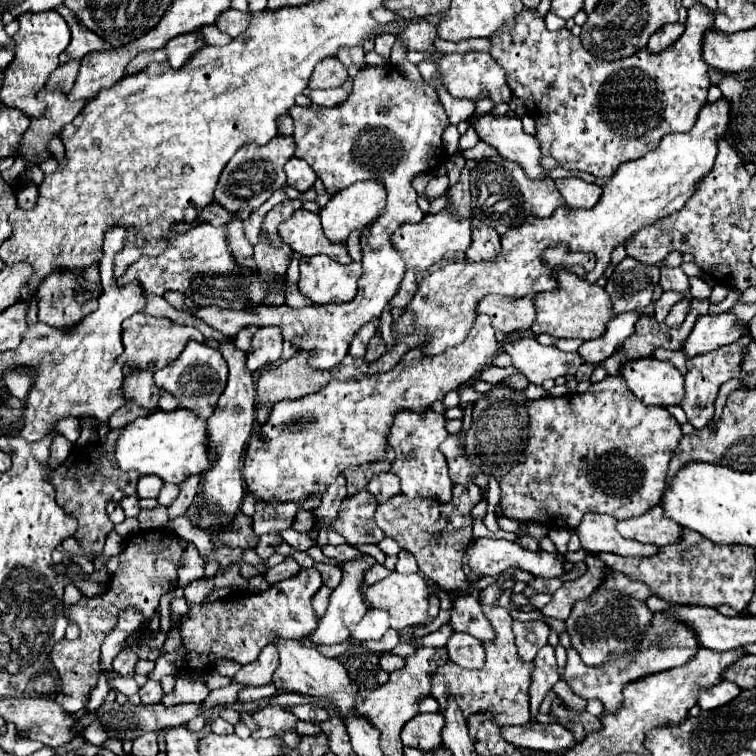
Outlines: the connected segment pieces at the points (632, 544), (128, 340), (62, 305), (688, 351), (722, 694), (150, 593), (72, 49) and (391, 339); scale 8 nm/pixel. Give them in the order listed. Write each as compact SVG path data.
M589 513L583 517L575 533L581 539L581 547L587 553L615 553L625 557L637 555L655 555L659 549L651 543L639 543L631 539L623 539L617 533L617 519L611 515Z
M135 313L129 319L125 319L121 325L121 341L125 347L121 355L121 363L127 367L141 367L141 369L155 363L155 369L161 369L171 359L177 359L177 355L183 351L189 339L203 341L201 333L195 327L183 327L171 323L169 319L157 319L157 317L147 317L143 313Z
M55 271L55 275L49 275L45 283L41 283L37 291L37 317L41 323L59 329L75 329L83 317L97 311L97 299L83 305L75 301L75 281L73 271Z
M717 313L717 315L701 315L685 339L681 351L687 359L693 355L701 355L707 351L715 351L717 347L729 345L737 341L737 335L741 335L741 327L747 327L737 321L733 313Z
M721 681L717 685L713 685L709 691L701 691L699 697L699 707L709 711L709 709L717 709L725 703L729 703L731 699L735 699L741 693L741 687L737 683L731 681Z
M157 531L157 537L139 537L139 539L129 539L119 553L119 569L109 577L107 591L95 599L81 599L75 605L65 607L65 617L71 621L77 621L81 627L81 635L75 641L59 641L53 651L51 659L55 663L55 669L59 671L61 677L61 693L55 697L61 707L69 713L77 713L85 709L89 703L89 695L97 685L97 679L101 675L99 665L99 647L107 633L111 633L117 627L119 613L135 607L147 621L157 617L159 613L159 599L163 593L169 589L177 587L177 569L181 567L181 557L187 549L187 543L169 531Z
M61 5L57 11L67 19L67 25L71 29L71 43L61 53L61 63L65 63L67 59L83 59L91 51L101 51L101 49L109 49L111 47L99 35L89 31L65 5Z
M388 305L380 316L380 331L383 339L385 340L387 351L391 351L395 343L395 337L391 331L393 318L389 308L390 306Z

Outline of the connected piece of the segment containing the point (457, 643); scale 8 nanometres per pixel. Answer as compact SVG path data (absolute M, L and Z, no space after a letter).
M453 633L447 643L449 659L467 669L481 669L485 665L483 643L467 633Z

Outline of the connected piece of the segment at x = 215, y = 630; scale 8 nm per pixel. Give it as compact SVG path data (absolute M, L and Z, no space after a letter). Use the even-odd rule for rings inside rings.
M301 569L295 577L285 579L263 593L235 595L211 605L189 607L187 619L181 625L183 645L177 651L165 653L155 661L155 669L149 675L153 681L161 681L165 675L175 675L181 669L201 671L203 665L211 667L219 659L231 659L239 665L247 665L257 659L262 649L274 637L279 639L303 639L315 631L317 619L311 607L311 597L321 587L321 575L317 569Z

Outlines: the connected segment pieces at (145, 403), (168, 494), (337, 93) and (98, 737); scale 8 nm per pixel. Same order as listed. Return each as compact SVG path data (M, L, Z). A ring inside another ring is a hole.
M145 369L131 373L125 379L125 399L135 401L141 407L155 407L159 401L159 389L153 381L153 371Z
M165 483L165 485L163 485L163 491L161 491L161 493L159 493L159 497L157 497L157 501L159 501L159 505L169 507L169 505L177 499L177 495L179 495L179 485Z
M337 87L337 89L325 89L325 91L319 91L319 89L317 89L317 91L311 91L309 99L311 99L311 103L315 103L315 105L333 107L333 105L343 103L343 101L347 99L347 93L345 93L345 89L341 89L341 87Z
M91 723L85 731L83 731L83 737L87 739L87 741L91 741L91 743L95 743L95 745L101 745L101 743L105 743L109 737L105 735L105 727L101 725L101 723Z

